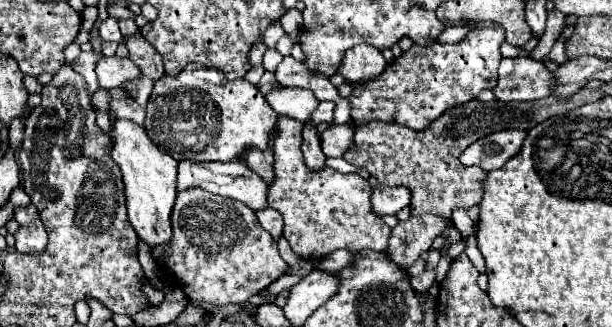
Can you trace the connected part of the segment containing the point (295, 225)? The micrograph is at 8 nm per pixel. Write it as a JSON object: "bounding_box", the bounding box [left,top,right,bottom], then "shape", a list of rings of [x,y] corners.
{"bounding_box":[267,115,391,259],"shape":[[[285,115],[279,117],[279,135],[273,143],[275,181],[271,183],[269,193],[267,193],[269,207],[277,209],[285,219],[283,237],[289,241],[291,249],[303,259],[321,259],[335,249],[347,249],[351,253],[357,253],[361,249],[379,249],[379,251],[387,249],[391,229],[371,209],[371,185],[369,185],[369,181],[363,179],[361,175],[345,175],[345,173],[339,173],[331,167],[323,167],[321,171],[311,171],[305,165],[303,155],[301,155],[301,127],[303,127],[301,121],[289,119]]]}

